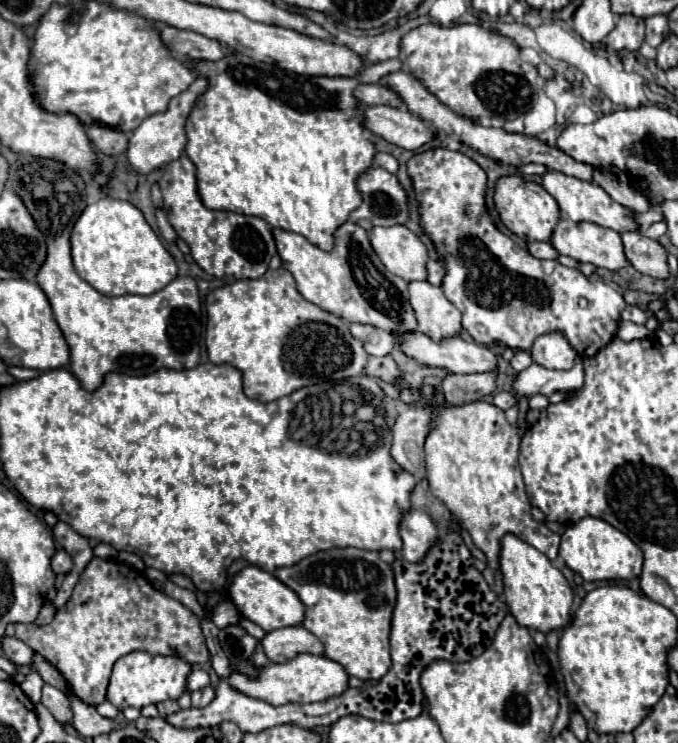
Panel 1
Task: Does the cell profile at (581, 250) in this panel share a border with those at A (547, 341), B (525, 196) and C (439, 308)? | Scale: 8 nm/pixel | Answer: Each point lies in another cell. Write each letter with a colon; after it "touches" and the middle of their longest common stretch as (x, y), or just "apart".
A: apart
B: touches (553, 228)
C: apart

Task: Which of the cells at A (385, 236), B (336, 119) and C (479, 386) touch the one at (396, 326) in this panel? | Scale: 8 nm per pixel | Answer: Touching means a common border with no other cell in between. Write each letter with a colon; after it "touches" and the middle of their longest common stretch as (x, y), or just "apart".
A: touches (382, 262)
B: touches (310, 241)
C: apart

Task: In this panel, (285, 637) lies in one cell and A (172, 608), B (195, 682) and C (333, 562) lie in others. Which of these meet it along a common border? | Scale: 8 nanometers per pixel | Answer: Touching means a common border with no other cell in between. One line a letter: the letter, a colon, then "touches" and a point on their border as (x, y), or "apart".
A: apart
B: apart
C: touches (314, 636)

